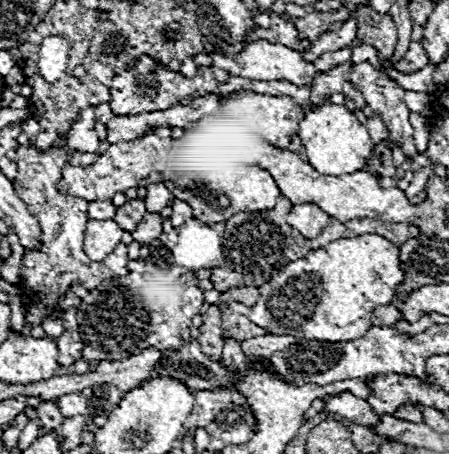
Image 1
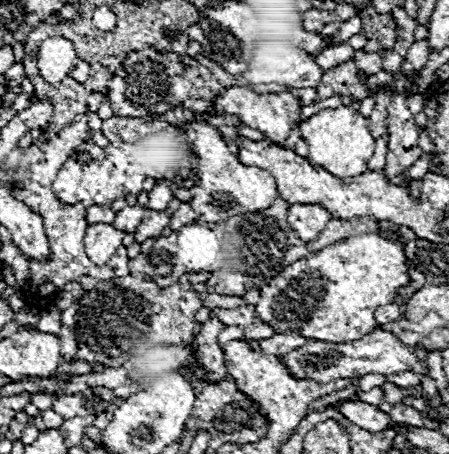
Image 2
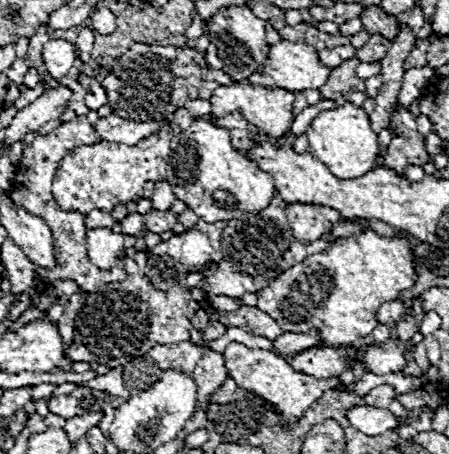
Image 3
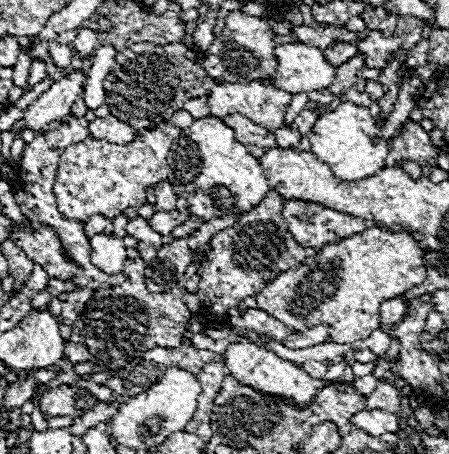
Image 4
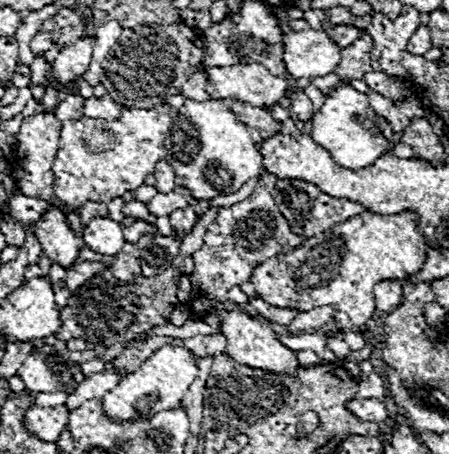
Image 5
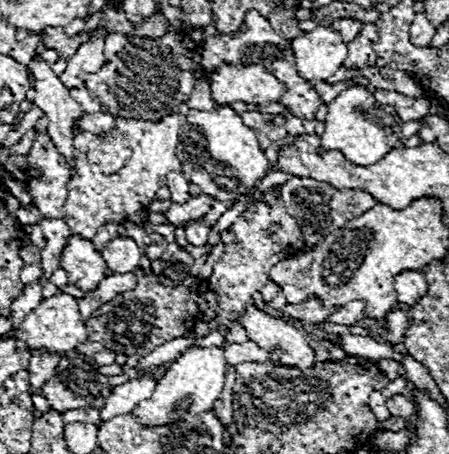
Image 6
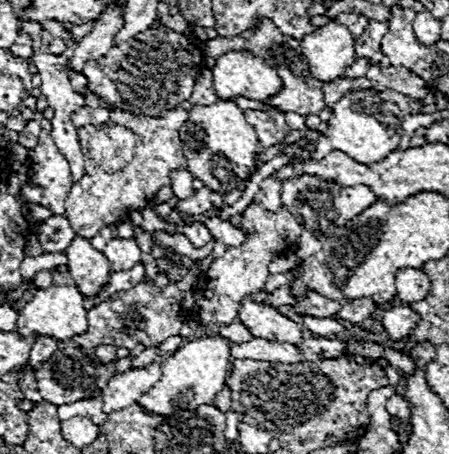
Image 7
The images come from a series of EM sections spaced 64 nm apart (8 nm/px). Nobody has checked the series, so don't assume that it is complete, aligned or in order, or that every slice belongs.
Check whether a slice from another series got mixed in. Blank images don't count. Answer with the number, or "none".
none

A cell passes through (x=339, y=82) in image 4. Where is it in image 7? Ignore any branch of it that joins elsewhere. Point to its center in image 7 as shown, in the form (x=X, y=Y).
(x=369, y=44)

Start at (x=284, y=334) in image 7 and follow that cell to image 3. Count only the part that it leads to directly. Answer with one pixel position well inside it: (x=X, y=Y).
(x=273, y=378)

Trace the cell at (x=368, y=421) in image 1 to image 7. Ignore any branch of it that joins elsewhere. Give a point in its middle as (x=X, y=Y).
(x=398, y=406)

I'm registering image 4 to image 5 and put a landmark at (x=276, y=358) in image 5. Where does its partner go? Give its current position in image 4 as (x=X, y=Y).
(x=285, y=375)

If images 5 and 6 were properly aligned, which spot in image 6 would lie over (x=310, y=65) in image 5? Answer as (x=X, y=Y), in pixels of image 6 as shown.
(x=313, y=64)

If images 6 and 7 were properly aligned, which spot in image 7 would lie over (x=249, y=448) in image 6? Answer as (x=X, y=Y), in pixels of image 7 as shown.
(x=247, y=444)

